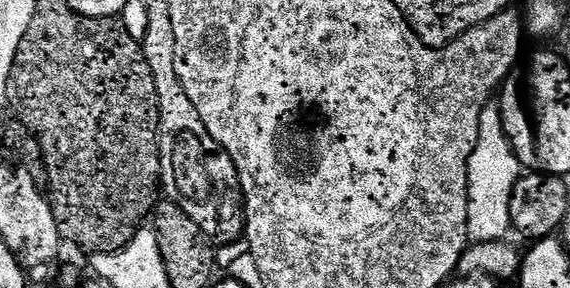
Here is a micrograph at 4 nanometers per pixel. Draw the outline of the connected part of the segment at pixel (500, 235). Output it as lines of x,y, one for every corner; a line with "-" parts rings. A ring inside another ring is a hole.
489,104
481,112
477,144
467,169
467,236
472,243
501,242
512,229
509,200
521,177
521,163
501,121
498,105

